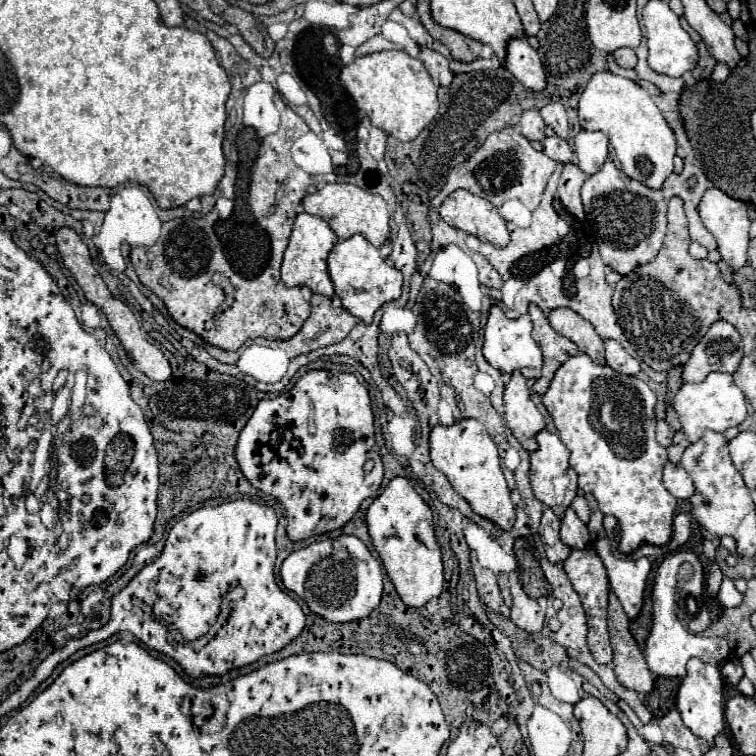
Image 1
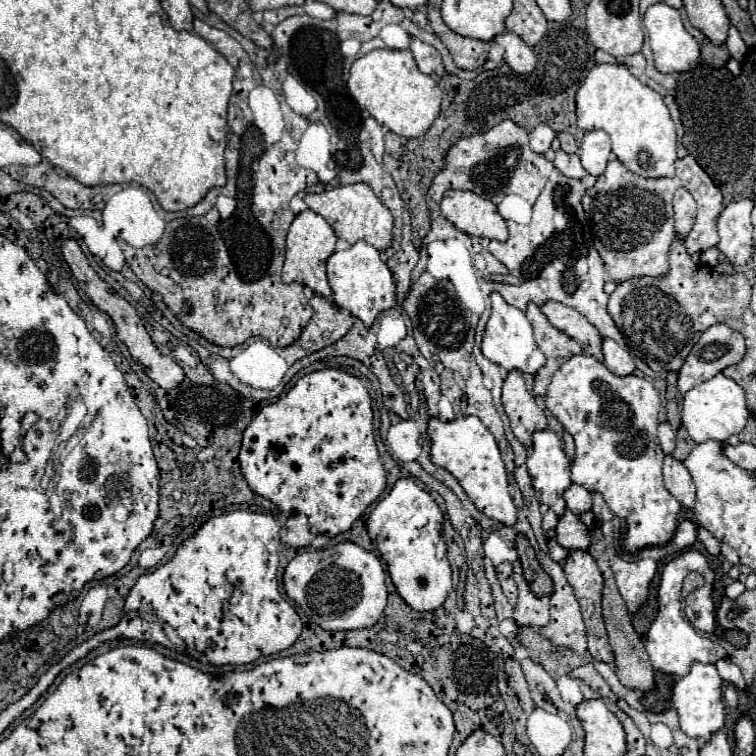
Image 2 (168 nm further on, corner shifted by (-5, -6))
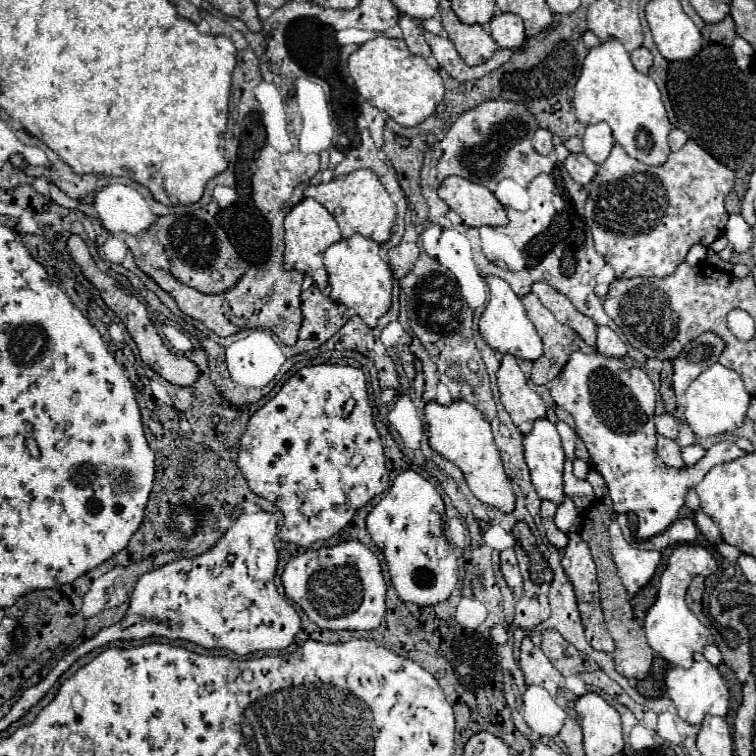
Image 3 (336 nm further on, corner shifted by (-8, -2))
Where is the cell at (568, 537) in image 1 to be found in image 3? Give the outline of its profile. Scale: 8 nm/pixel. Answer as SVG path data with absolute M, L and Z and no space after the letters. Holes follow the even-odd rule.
M564 497L564 503L556 511L556 527L562 533L570 535L570 533L580 533L580 525L582 525L582 521L580 521L578 509L574 507L570 497Z

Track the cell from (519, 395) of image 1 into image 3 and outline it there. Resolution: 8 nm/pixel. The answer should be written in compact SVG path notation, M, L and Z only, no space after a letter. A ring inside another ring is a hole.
M504 355L498 369L498 391L504 409L510 413L514 425L528 435L536 419L546 417L546 405L542 397L530 389L514 355Z

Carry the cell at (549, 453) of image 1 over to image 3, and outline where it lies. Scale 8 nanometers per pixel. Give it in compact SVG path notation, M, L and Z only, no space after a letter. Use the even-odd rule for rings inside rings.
M548 419L534 421L532 431L524 437L524 455L530 467L530 477L540 499L548 499L556 505L564 499L564 449L560 435Z

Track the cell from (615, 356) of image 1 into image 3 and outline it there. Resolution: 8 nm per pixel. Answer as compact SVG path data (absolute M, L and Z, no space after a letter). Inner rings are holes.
M598 327L598 351L616 359L624 359L628 355L626 343L610 327Z

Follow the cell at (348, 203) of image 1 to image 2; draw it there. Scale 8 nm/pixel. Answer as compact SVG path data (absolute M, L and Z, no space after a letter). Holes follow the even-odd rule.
M353 183L353 185L339 185L323 193L307 193L305 203L309 209L319 213L337 233L337 237L345 239L347 243L355 243L359 239L367 241L375 249L383 251L391 247L391 237L393 237L393 215L389 209L373 195L373 189L367 183Z

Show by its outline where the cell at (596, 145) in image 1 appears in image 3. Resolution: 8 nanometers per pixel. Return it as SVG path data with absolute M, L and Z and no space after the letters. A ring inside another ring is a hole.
M606 123L588 125L582 141L584 141L584 155L598 165L606 161L606 157L610 155L610 149L614 147L614 137Z

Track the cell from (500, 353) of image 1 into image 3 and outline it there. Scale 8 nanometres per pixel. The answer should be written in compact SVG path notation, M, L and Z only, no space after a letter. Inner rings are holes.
M486 277L486 283L490 287L490 301L488 301L488 305L482 313L482 319L480 319L482 339L486 341L486 345L490 345L494 351L498 351L502 355L512 353L516 359L536 361L542 355L542 341L536 333L536 327L528 319L522 301L514 295L514 291L510 289L510 285L504 279Z

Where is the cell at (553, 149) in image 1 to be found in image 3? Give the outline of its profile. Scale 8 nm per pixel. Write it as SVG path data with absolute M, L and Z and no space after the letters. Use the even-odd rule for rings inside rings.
M576 153L576 155L568 155L564 159L564 167L566 171L572 175L572 179L580 185L588 185L596 173L596 163L592 163L584 153Z

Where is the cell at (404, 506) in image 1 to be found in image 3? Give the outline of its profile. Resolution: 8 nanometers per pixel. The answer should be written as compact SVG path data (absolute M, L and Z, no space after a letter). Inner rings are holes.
M404 471L366 517L366 529L384 553L394 589L402 601L420 607L436 605L446 601L458 583L456 553L446 541L442 511L444 501L436 487L416 471Z

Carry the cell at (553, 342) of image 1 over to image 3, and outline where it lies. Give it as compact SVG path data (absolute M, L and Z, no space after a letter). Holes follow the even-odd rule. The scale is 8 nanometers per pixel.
M534 293L524 295L522 303L524 303L528 317L534 323L538 335L542 337L542 343L544 343L544 355L534 361L534 369L530 375L530 379L536 385L550 383L562 371L562 367L568 361L568 355L572 351L584 351L584 353L594 351L580 339L580 335L576 335L576 331L572 331L572 327L560 323L540 303L540 299Z

